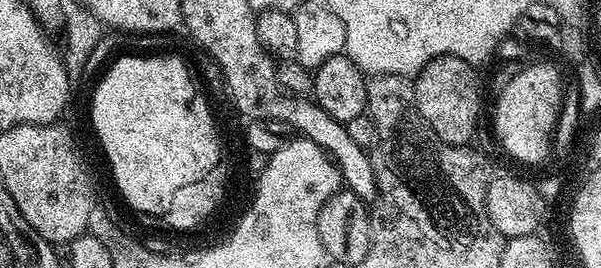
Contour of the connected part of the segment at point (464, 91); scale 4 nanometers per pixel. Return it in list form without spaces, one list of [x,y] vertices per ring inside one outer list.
[[[442,55],[425,64],[419,74],[414,76],[415,107],[443,142],[466,145],[472,142],[470,139],[474,137],[475,126],[479,123],[479,79],[475,76],[475,71],[476,68],[461,61],[461,57]]]

